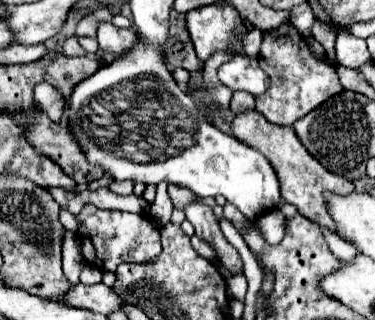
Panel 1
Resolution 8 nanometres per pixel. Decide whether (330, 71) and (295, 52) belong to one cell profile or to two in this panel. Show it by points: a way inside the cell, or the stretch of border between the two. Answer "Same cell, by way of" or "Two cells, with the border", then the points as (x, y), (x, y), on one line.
Same cell, by way of (329, 72), (313, 80)

